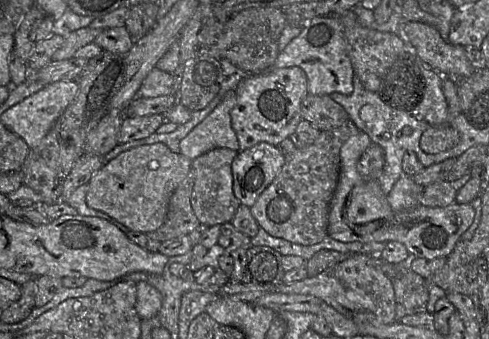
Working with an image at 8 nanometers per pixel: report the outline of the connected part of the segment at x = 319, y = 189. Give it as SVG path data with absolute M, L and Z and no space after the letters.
M349 119L338 128L321 131L310 145L285 155L285 162L273 182L250 207L261 228L276 238L301 245L314 245L328 234L328 217L340 173L340 151L345 142L359 132Z

